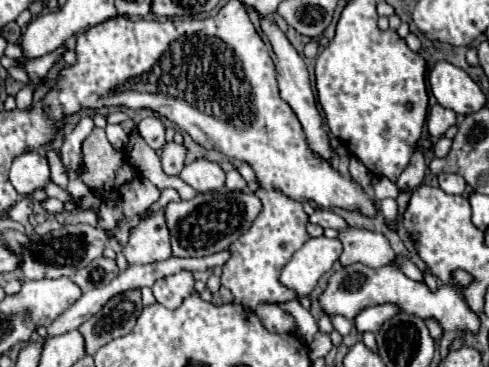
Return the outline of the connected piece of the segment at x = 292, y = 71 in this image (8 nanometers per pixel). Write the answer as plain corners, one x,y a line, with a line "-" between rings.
264,18
262,20
262,32
264,36
268,38
270,46
272,46
272,52
276,54
276,70
278,70
278,86
280,86
280,96
282,100
294,110
294,114
298,116
302,128
304,128
304,134
306,134
306,140
308,140
308,146
310,150
314,152
314,156
326,160
326,162
334,162
334,150
330,146
330,138
326,134
326,130
322,128
324,120
316,108
316,100
314,100
314,94
312,94
312,86
310,86
310,78
308,78
308,70
306,70
306,64
304,60
298,56
298,52
292,48
292,44
288,42
286,34
278,30
276,22
272,18

